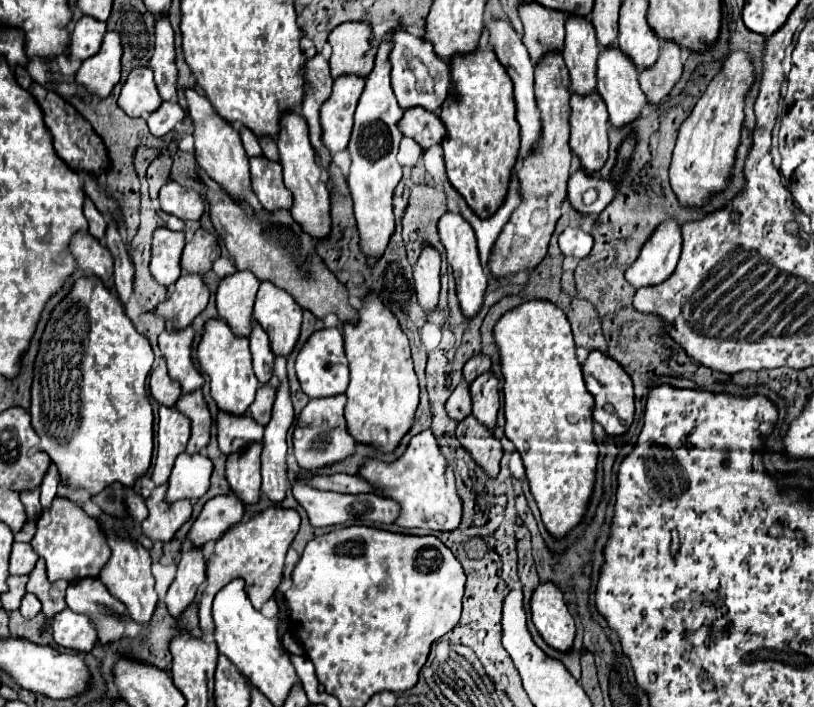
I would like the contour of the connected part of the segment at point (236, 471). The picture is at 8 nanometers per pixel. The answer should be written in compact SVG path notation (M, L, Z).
M250 446L242 454L234 454L226 462L226 480L236 498L244 504L256 504L260 500L260 450Z

